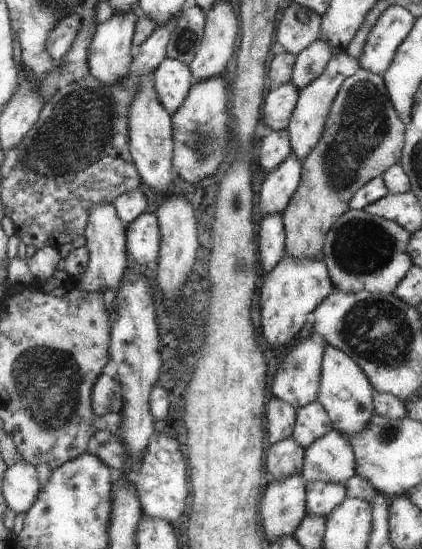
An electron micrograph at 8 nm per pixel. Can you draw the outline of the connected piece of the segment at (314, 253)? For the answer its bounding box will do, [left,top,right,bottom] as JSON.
[281,70,406,259]

